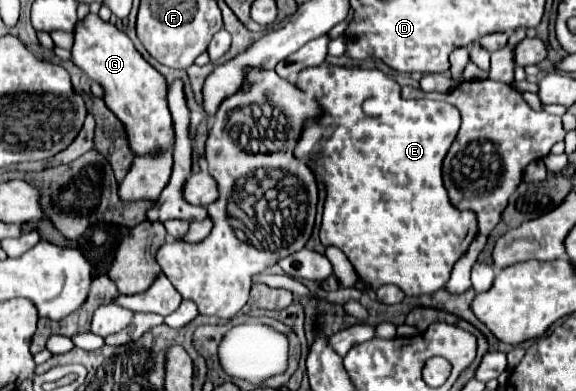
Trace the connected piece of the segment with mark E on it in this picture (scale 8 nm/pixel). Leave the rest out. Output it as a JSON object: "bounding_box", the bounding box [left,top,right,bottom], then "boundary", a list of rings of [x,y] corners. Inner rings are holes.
{"bounding_box":[292,63,478,297],"boundary":[[[322,63],[302,69],[292,83],[302,91],[310,91],[322,107],[320,117],[310,119],[302,127],[294,149],[294,155],[310,167],[316,181],[326,189],[320,227],[322,245],[338,247],[370,291],[392,283],[412,297],[444,287],[454,263],[478,233],[472,211],[452,207],[442,185],[442,159],[460,127],[456,107],[430,99],[406,101],[400,97],[400,85],[380,69],[352,69]],[[368,99],[376,99],[374,113],[368,113],[364,107]]]}

